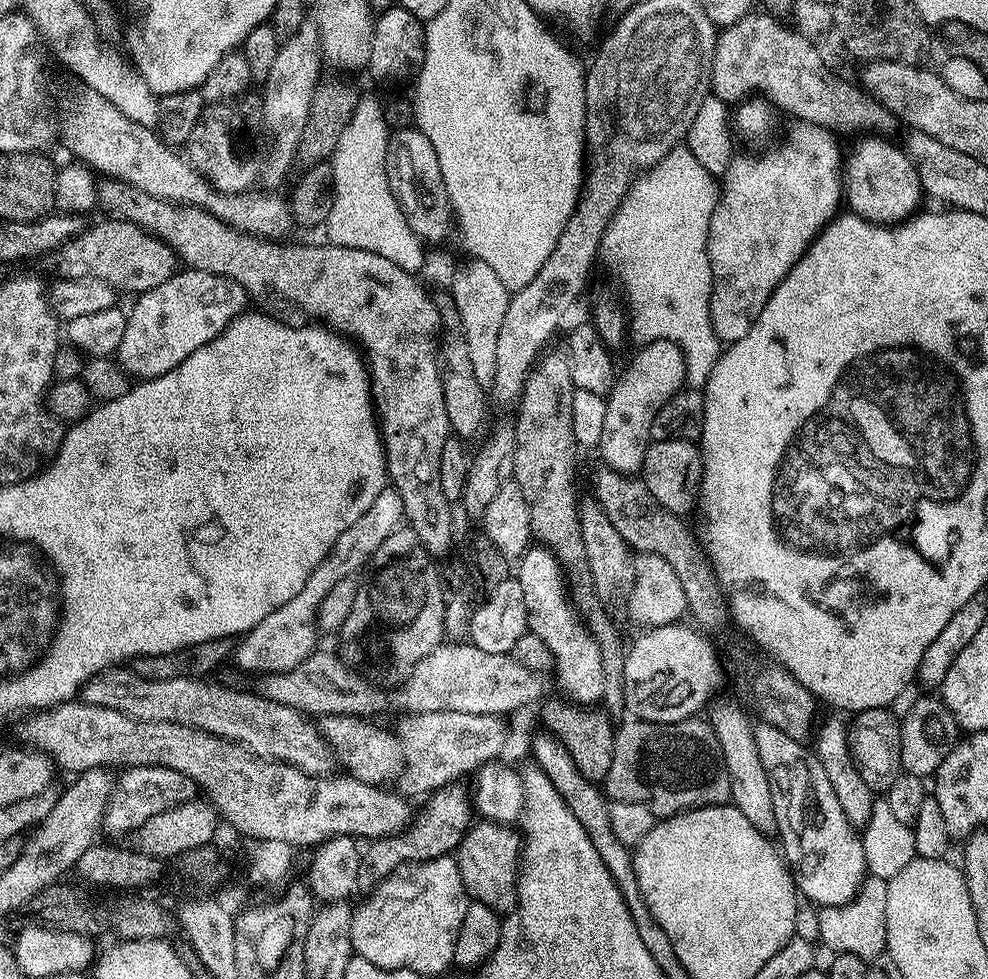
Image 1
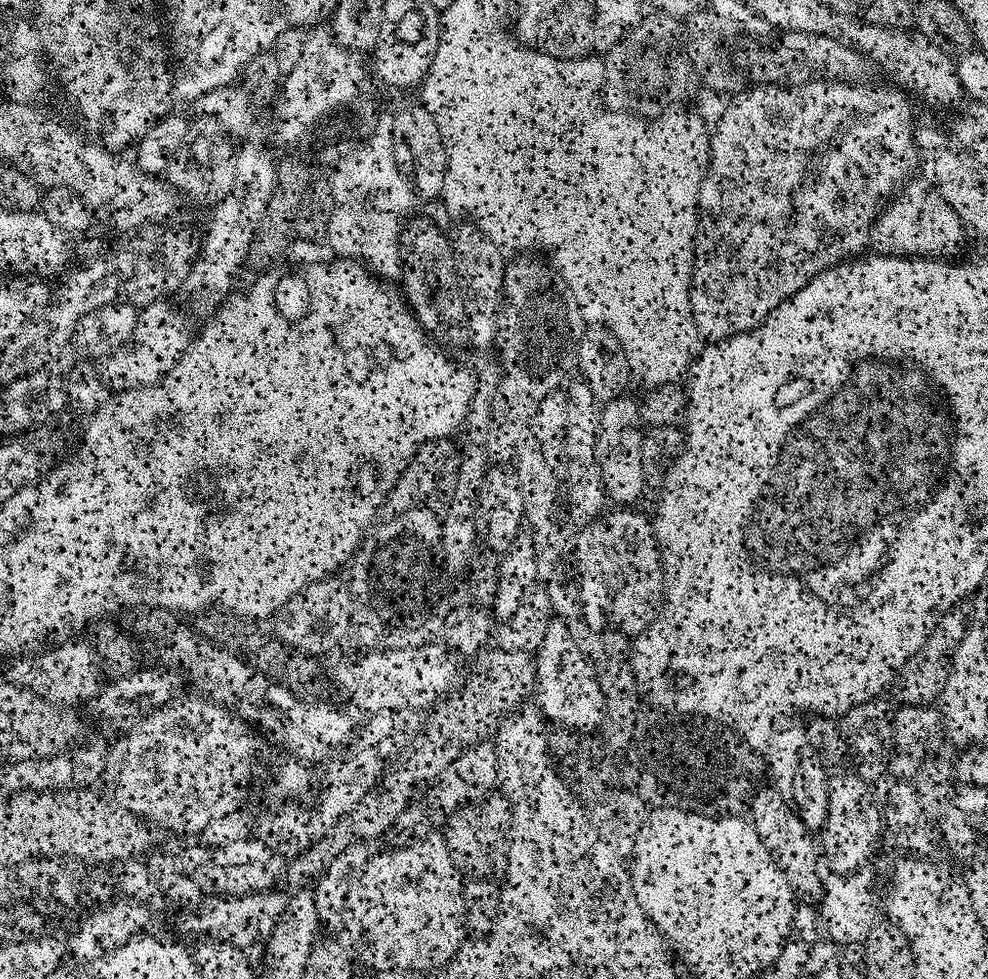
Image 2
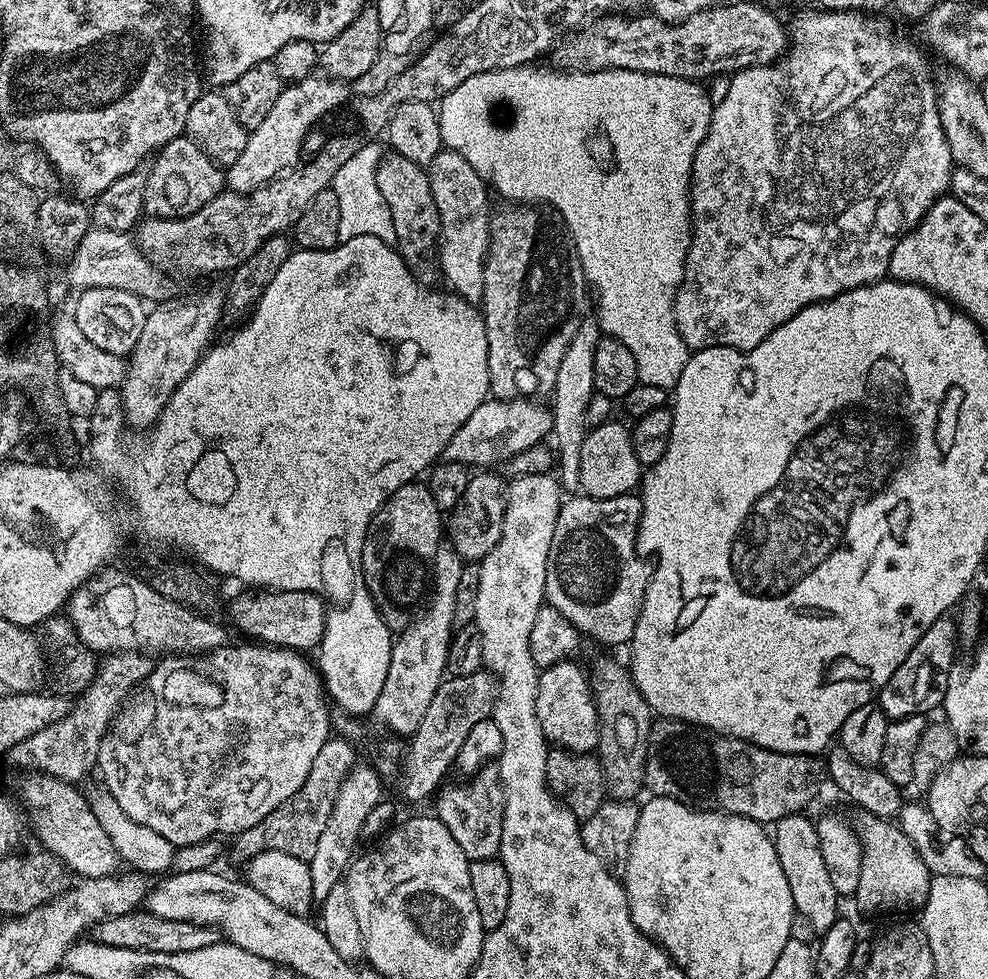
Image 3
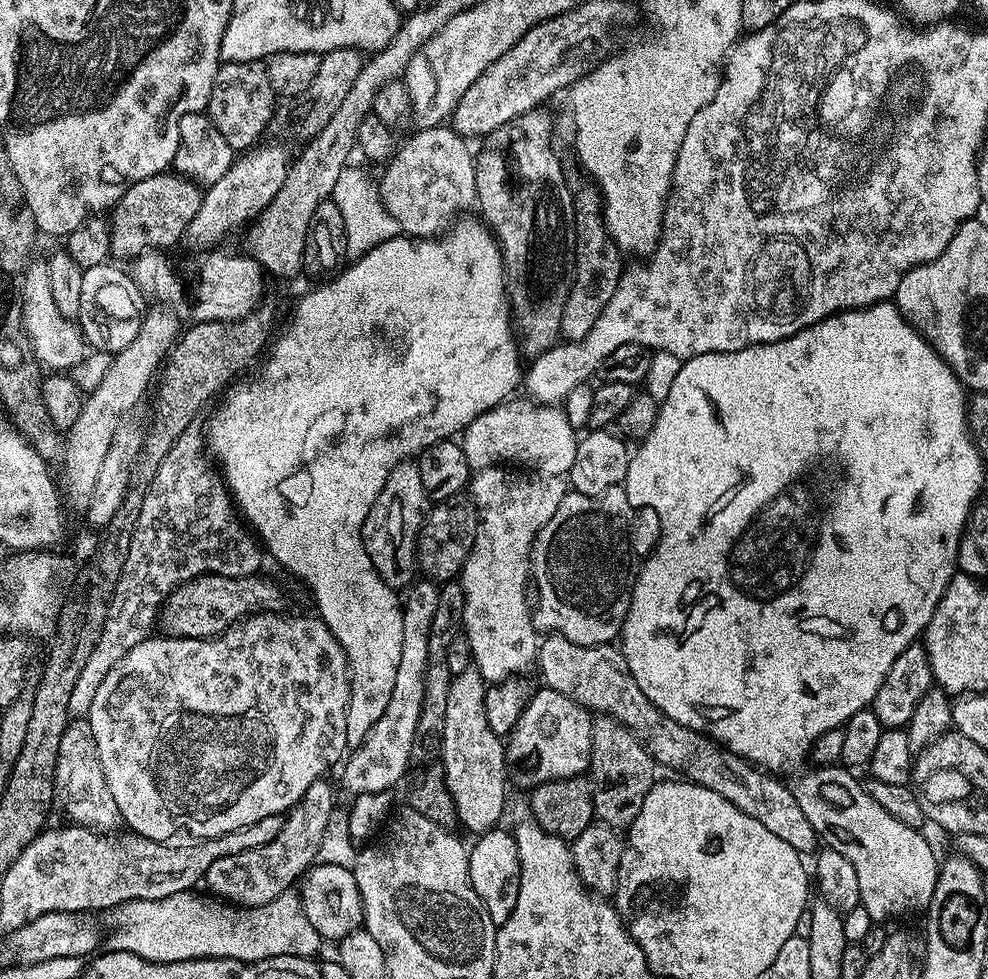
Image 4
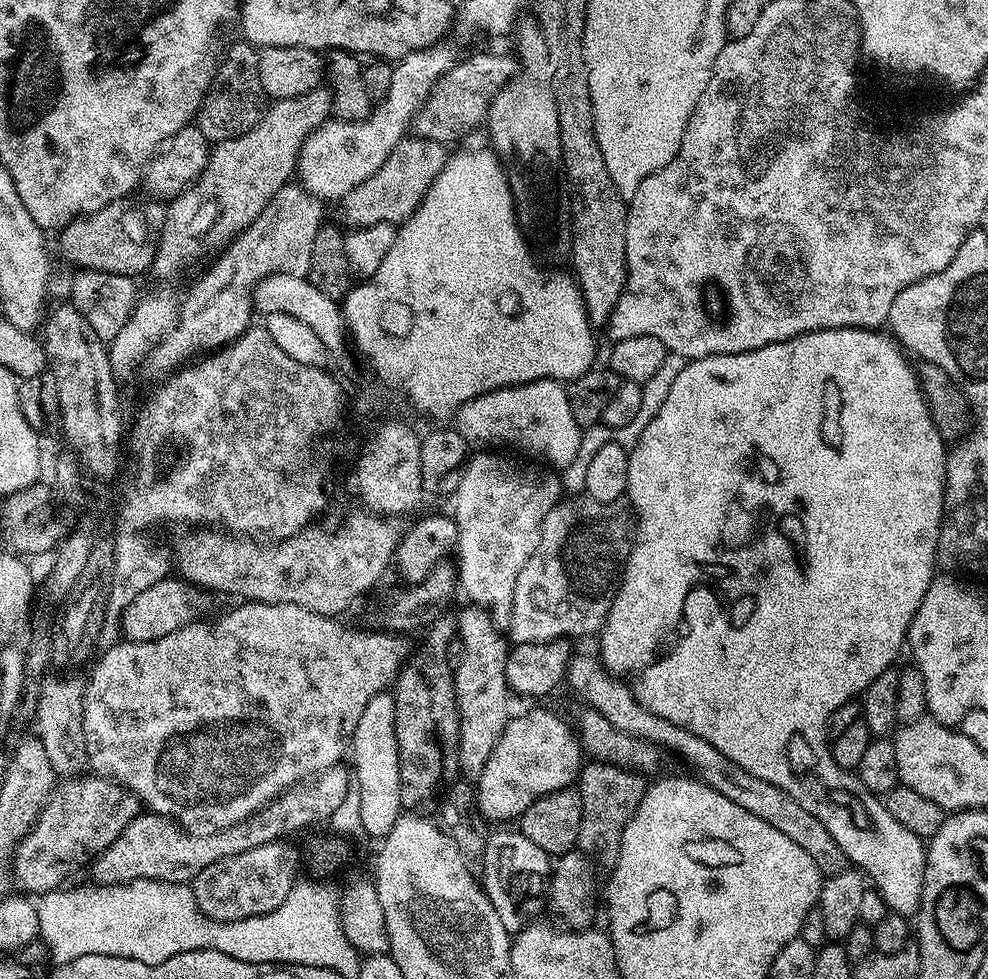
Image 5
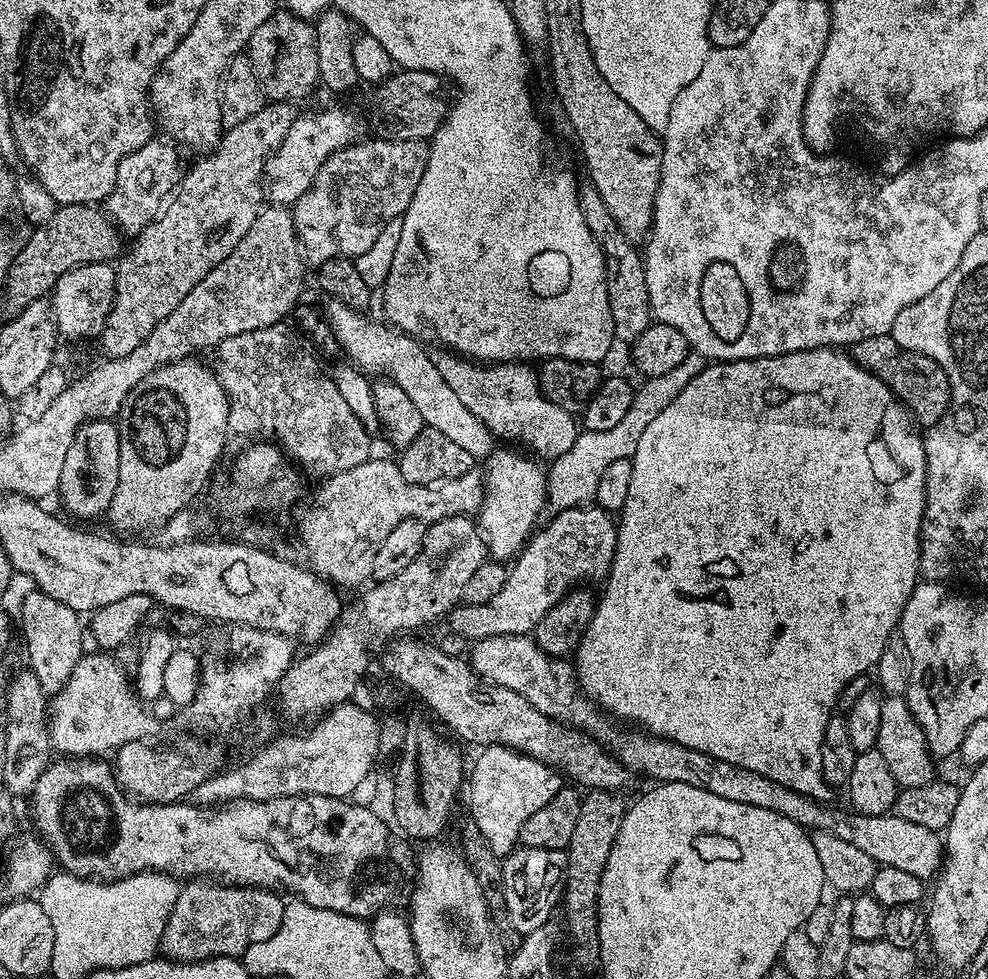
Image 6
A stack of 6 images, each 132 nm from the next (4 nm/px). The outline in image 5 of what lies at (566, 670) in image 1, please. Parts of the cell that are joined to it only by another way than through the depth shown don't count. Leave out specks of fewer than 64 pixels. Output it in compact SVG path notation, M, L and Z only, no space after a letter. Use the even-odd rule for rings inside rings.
M532 708L521 716L513 715L474 784L476 805L485 821L515 821L538 798L569 787L579 777L580 756L579 735L558 713L548 708Z

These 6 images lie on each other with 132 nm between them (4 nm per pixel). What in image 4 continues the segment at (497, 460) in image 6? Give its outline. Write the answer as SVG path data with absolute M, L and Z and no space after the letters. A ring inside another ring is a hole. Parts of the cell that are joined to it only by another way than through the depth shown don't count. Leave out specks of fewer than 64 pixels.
M493 466L479 469L470 480L470 499L476 505L476 537L474 546L460 571L458 582L464 588L463 635L467 636L474 666L489 684L501 684L503 680L520 678L524 671L536 663L538 633L532 621L533 605L530 603L530 573L532 571L532 547L536 535L554 518L558 502L562 502L566 480L531 470L517 470L512 466Z

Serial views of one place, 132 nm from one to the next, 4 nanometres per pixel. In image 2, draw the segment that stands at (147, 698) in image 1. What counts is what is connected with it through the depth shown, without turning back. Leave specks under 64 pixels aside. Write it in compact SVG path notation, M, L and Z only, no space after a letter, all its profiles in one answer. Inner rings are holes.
M73 638L62 644L49 647L39 654L28 654L16 658L6 672L6 679L12 684L22 686L38 698L46 698L46 702L61 706L84 706L96 697L102 687L100 665L92 653L91 643L83 639ZM84 643L84 644L83 644ZM25 659L25 660L20 660ZM80 704L80 705L76 705Z

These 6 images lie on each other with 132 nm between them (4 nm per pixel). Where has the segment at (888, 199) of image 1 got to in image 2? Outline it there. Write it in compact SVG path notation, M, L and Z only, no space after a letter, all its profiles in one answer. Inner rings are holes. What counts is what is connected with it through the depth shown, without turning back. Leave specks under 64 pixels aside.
M923 178L907 181L885 203L872 223L871 247L881 256L931 256L933 258L952 258L964 244L966 226L958 214Z

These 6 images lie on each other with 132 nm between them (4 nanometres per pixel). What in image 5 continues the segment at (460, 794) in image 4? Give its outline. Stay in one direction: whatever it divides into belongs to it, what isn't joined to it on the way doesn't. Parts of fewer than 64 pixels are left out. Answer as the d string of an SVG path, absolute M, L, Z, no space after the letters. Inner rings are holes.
M467 606L458 612L458 638L462 642L462 666L454 670L456 677L456 705L460 716L460 772L465 777L479 777L486 766L486 758L494 754L494 746L498 746L498 738L502 738L502 730L508 724L508 696L510 689L506 682L506 658L510 651L510 644L503 635L499 636L498 626L493 622L485 608Z

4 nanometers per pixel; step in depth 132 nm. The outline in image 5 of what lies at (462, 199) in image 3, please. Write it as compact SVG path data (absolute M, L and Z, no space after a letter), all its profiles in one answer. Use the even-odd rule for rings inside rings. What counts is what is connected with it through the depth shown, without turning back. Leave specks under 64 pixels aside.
M415 134L409 135L398 146L394 146L390 158L386 158L386 162L382 162L382 166L378 166L378 170L374 170L374 174L366 178L366 182L354 186L354 190L342 197L338 204L341 218L352 230L371 224L403 224L415 214L416 207L438 178L448 157L445 145L424 140Z

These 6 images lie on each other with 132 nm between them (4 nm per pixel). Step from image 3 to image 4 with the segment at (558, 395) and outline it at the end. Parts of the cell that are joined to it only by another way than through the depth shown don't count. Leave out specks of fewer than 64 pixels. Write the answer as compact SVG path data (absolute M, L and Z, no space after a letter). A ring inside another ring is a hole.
M588 182L580 189L577 187L572 197L572 208L576 211L576 265L560 323L561 337L568 342L581 340L590 334L598 316L606 310L606 302L610 302L614 290L618 290L622 271L622 253L604 225L604 201L599 191Z

